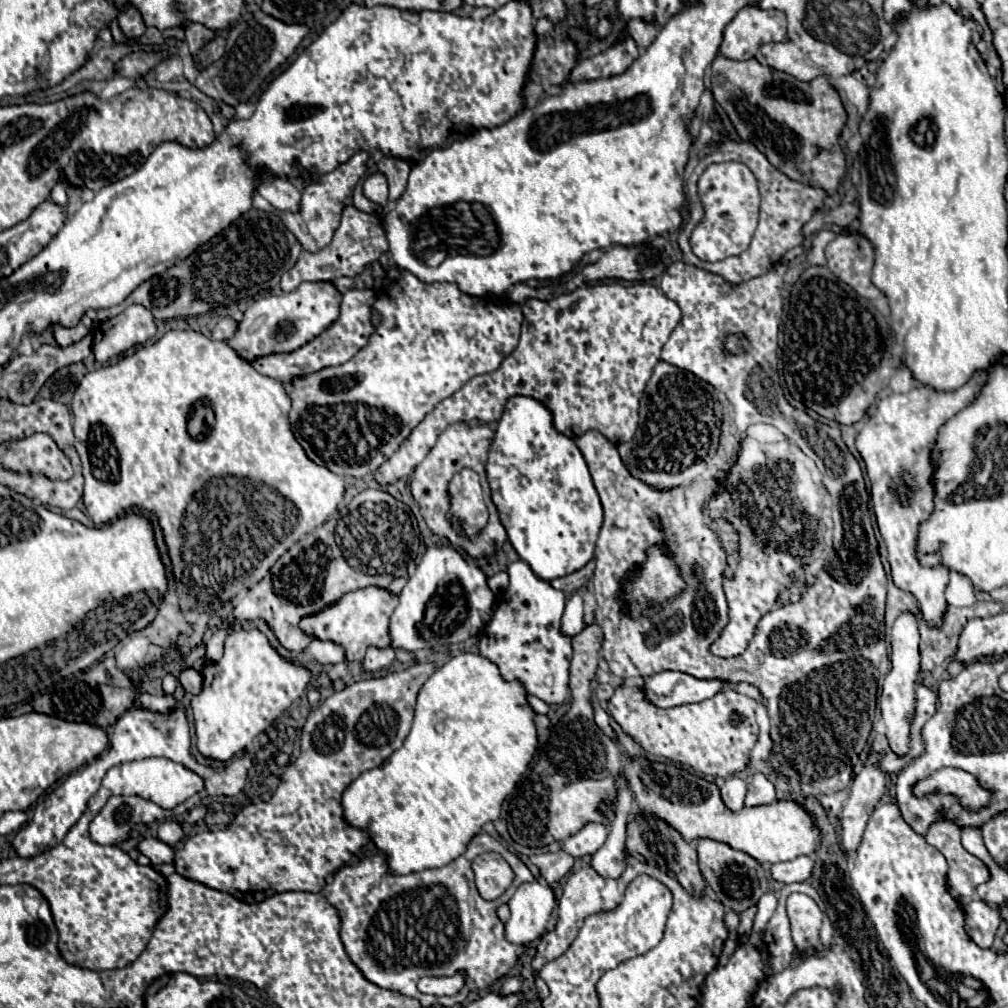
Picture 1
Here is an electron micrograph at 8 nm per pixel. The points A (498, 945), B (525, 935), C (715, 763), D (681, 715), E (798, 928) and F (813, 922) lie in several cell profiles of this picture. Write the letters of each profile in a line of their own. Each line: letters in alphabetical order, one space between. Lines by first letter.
A
B
C D
E F

